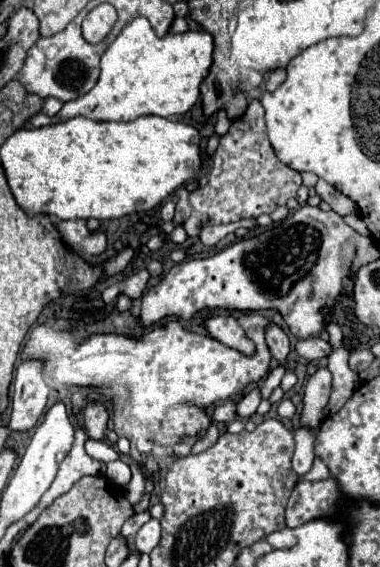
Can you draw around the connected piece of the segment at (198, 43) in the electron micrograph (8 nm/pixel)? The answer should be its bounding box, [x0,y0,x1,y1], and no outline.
[28,18,212,128]

